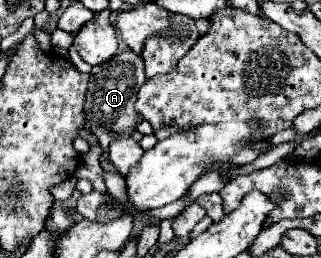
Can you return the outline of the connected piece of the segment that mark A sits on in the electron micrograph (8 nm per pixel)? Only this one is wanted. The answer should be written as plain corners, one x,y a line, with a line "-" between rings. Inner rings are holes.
131,50
119,52
111,60
93,66
89,90
87,90
87,98
85,98
85,118
87,118
89,130
97,136
97,140
101,144
105,160
109,160
107,146
111,144
111,140
131,138
137,124
143,120
143,116
139,116
139,112
135,112
135,100
137,100
139,88
145,82
147,82
147,78
143,72
143,60
141,60
141,56
137,56

